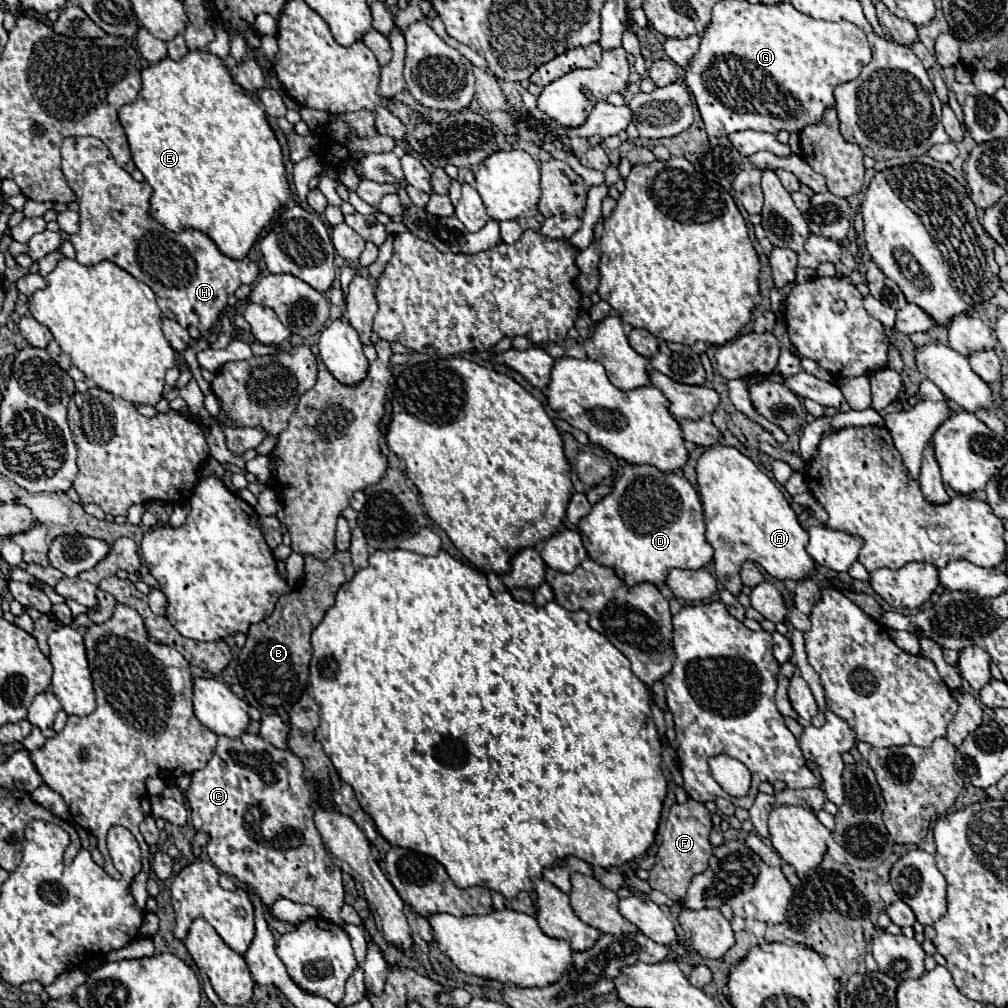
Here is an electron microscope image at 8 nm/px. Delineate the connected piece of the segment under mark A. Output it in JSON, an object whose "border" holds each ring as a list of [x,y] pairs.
{"border":[[[714,445],[698,457],[696,481],[704,507],[706,541],[714,547],[716,577],[730,593],[736,595],[742,589],[738,571],[744,561],[760,563],[780,581],[800,581],[816,571],[812,557],[804,549],[808,533],[800,527],[782,491],[752,459],[734,447]]]}

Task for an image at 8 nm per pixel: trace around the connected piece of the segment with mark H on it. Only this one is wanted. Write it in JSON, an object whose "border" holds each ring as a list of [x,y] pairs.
{"border":[[[68,137],[68,139],[62,143],[62,149],[60,149],[60,151],[62,151],[62,173],[64,173],[66,181],[68,181],[68,187],[70,187],[72,193],[76,195],[78,205],[80,205],[80,211],[78,211],[78,213],[80,213],[80,231],[70,237],[70,243],[72,243],[74,249],[76,249],[76,261],[78,261],[78,263],[88,265],[88,267],[90,267],[90,265],[96,265],[96,263],[100,263],[100,261],[112,261],[112,263],[116,263],[118,267],[122,267],[124,271],[128,271],[132,277],[144,281],[144,283],[154,291],[156,303],[158,303],[158,307],[160,307],[160,311],[162,311],[164,317],[178,321],[182,327],[184,327],[184,325],[196,327],[196,329],[200,329],[202,335],[208,333],[208,329],[214,325],[214,321],[218,319],[218,315],[224,311],[228,295],[234,293],[240,285],[252,285],[252,283],[258,279],[258,263],[256,263],[256,261],[250,261],[248,257],[246,257],[246,259],[230,259],[230,257],[226,257],[206,233],[202,233],[202,231],[198,231],[198,229],[184,229],[184,231],[180,231],[180,233],[174,233],[174,231],[168,231],[166,227],[162,227],[158,221],[154,221],[152,215],[150,215],[150,185],[148,185],[148,183],[138,183],[138,181],[134,181],[120,165],[116,165],[114,157],[108,153],[108,147],[106,147],[100,139],[94,139],[94,137]]]}

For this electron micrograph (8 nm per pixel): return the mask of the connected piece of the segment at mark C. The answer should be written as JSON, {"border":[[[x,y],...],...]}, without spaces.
{"border":[[[242,733],[238,739],[230,739],[226,735],[218,737],[216,751],[208,765],[196,773],[192,773],[192,785],[188,791],[192,823],[196,829],[206,831],[210,835],[210,843],[206,851],[210,861],[222,871],[236,877],[246,887],[258,891],[262,901],[270,907],[278,897],[292,899],[296,903],[308,903],[318,909],[318,915],[334,925],[346,927],[340,917],[340,909],[344,905],[344,889],[342,889],[342,871],[328,857],[320,833],[314,827],[314,793],[310,781],[302,777],[304,765],[302,761],[290,753],[288,749],[276,749],[272,743],[264,741],[260,735]]]}

